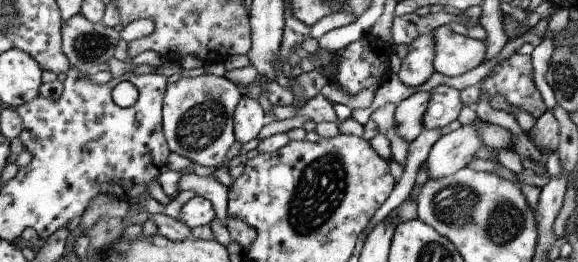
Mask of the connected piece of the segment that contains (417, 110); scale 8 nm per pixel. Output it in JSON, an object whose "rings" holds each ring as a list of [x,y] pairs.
{"rings":[[[415,92],[405,98],[395,110],[395,131],[409,144],[422,134],[422,116],[426,112],[430,92]]]}

